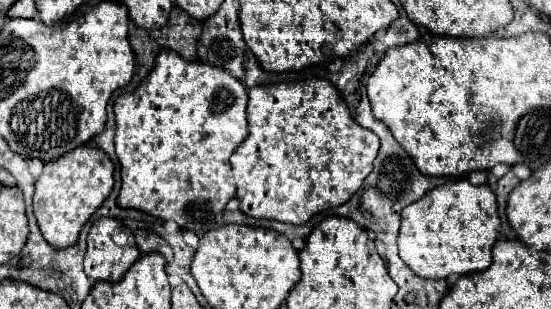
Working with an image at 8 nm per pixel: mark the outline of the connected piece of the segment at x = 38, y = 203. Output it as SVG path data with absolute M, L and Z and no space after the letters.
M82 145L56 161L44 165L42 175L36 181L34 215L38 227L56 249L66 249L76 243L82 225L98 211L104 199L114 187L114 163L100 147Z

